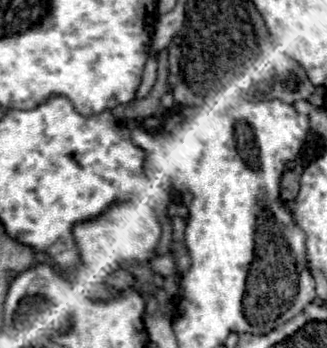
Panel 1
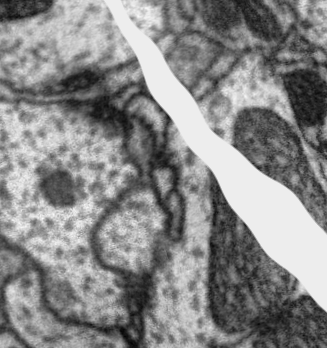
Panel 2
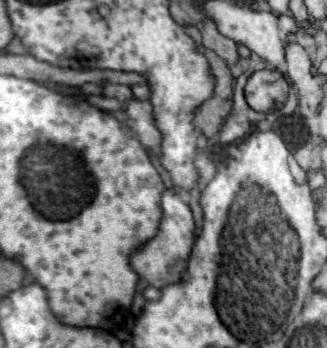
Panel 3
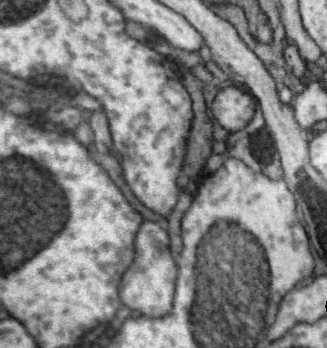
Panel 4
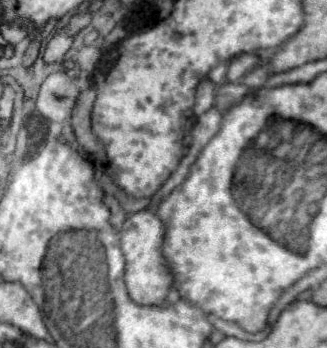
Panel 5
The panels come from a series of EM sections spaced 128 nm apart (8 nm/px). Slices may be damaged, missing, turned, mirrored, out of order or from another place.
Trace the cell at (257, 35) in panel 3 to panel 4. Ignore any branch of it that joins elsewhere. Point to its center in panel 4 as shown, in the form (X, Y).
(144, 9)

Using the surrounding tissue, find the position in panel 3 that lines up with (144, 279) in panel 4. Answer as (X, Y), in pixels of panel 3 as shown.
(168, 259)

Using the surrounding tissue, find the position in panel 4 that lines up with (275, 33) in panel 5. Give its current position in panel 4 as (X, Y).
(17, 58)

